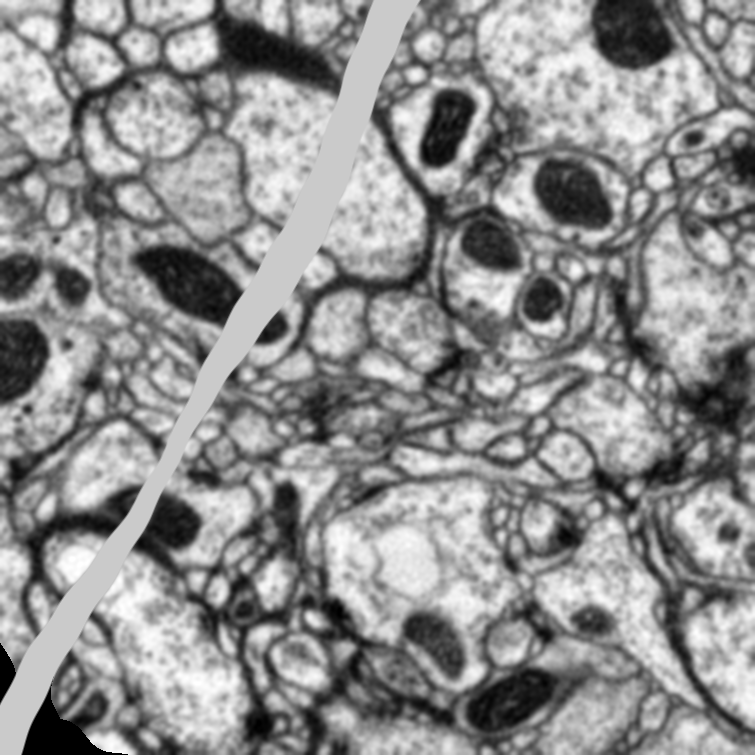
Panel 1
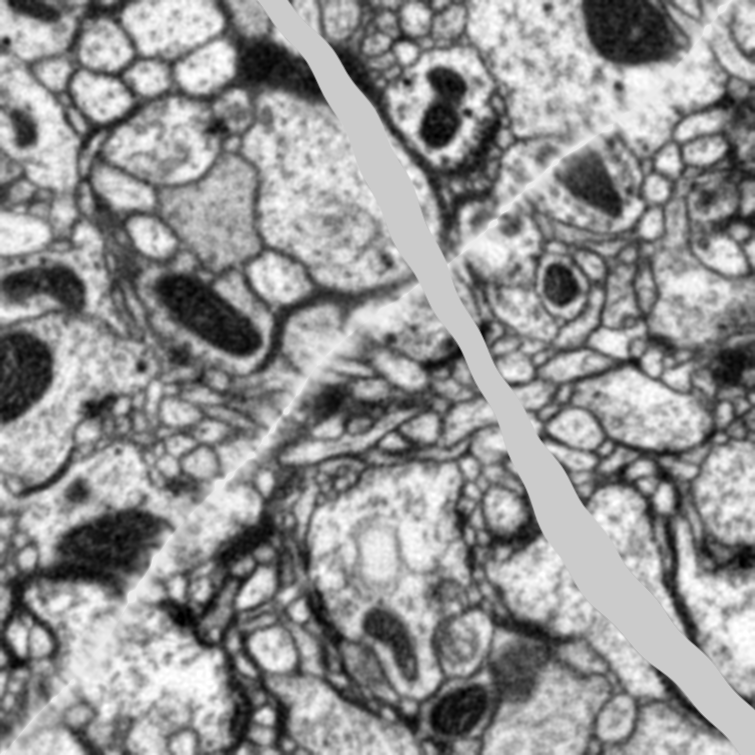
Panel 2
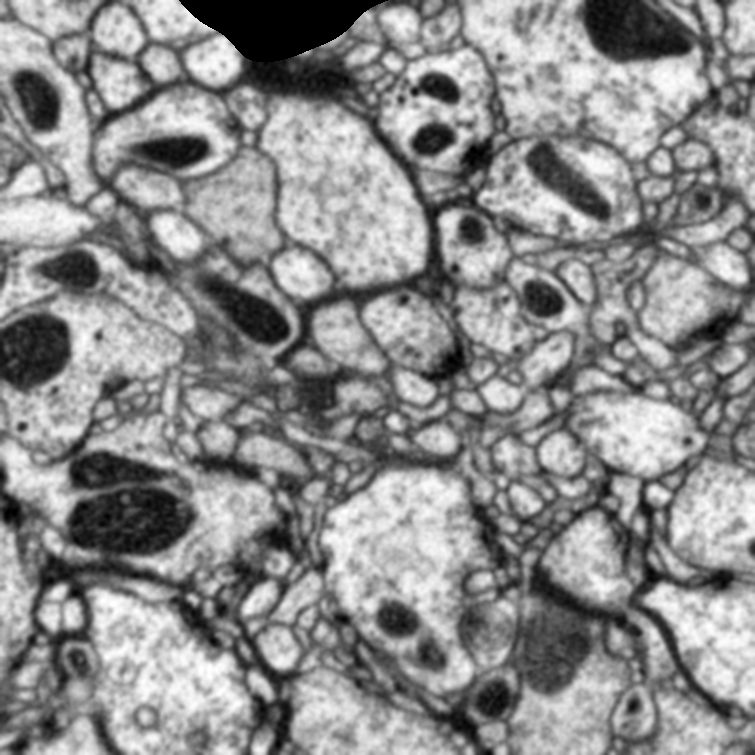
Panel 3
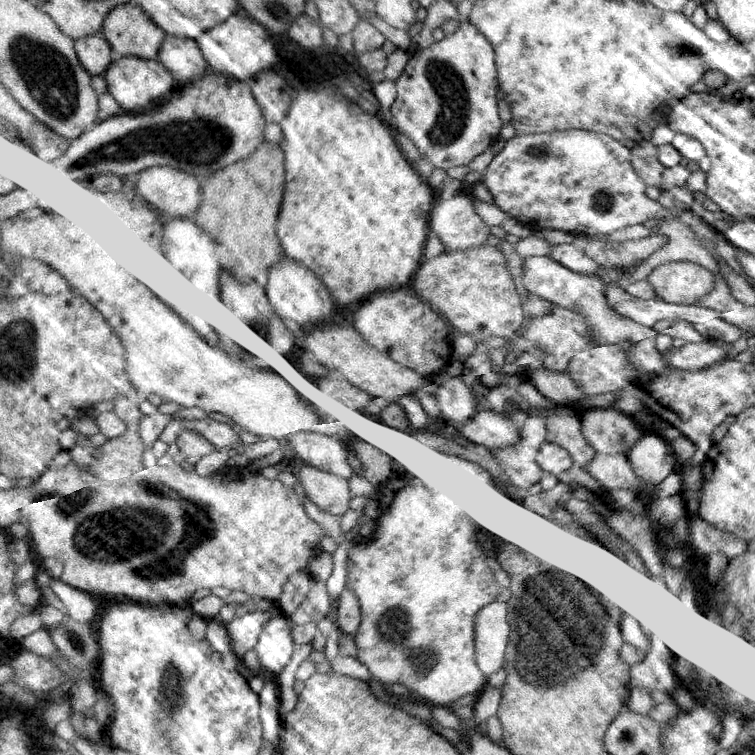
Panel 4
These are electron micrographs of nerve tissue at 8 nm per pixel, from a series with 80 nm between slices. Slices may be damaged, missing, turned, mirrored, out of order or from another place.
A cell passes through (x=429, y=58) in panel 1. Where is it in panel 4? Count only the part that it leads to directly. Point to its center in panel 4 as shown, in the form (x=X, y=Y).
(x=396, y=8)

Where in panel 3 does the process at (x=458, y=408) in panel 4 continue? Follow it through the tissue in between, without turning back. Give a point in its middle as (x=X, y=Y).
(x=412, y=387)

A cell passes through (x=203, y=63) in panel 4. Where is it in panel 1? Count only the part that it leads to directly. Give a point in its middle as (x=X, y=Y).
(x=143, y=49)

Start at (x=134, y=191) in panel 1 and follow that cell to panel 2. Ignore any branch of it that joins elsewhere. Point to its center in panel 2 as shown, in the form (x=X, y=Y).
(x=150, y=234)

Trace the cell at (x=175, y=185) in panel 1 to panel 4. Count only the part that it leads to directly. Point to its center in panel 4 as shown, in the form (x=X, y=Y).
(x=244, y=205)

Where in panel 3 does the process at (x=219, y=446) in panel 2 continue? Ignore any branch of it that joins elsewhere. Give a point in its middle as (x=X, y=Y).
(x=260, y=449)

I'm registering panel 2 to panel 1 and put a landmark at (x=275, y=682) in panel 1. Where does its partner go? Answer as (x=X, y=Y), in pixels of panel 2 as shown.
(x=252, y=673)

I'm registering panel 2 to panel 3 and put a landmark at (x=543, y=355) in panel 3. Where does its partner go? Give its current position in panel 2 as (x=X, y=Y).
(x=562, y=339)

